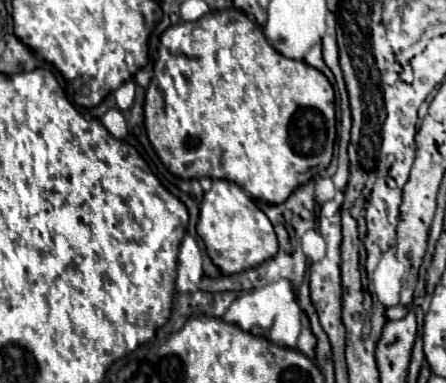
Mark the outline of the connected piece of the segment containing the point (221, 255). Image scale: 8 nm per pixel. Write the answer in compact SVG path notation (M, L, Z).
M213 180L211 190L205 192L199 210L197 234L205 242L209 258L223 274L239 274L257 268L277 254L277 236L269 218L243 192L243 188L227 180Z

